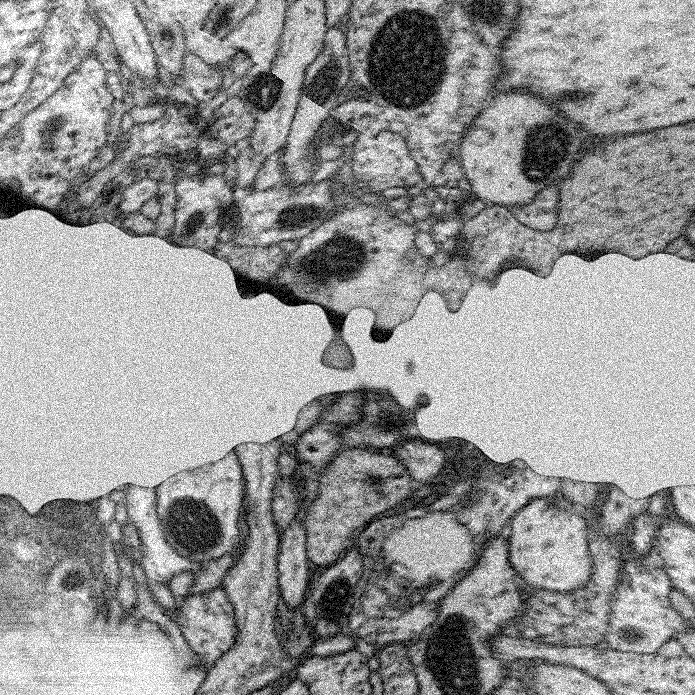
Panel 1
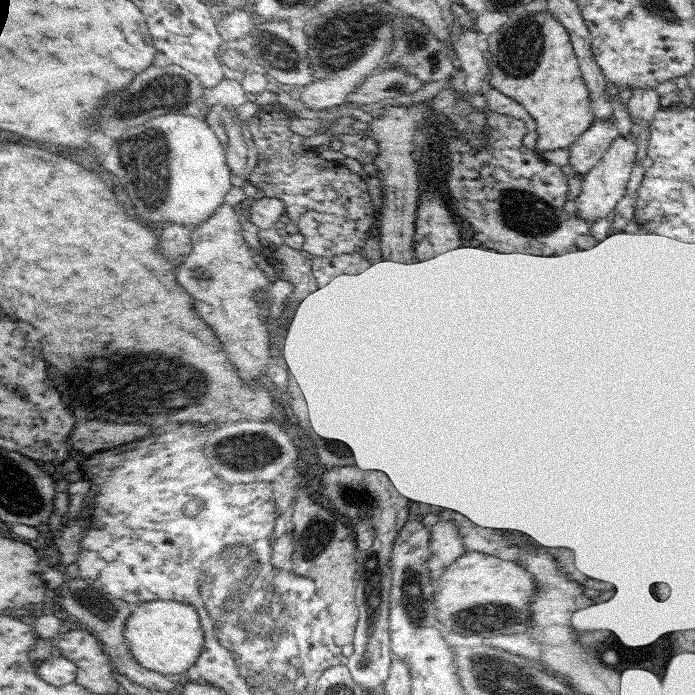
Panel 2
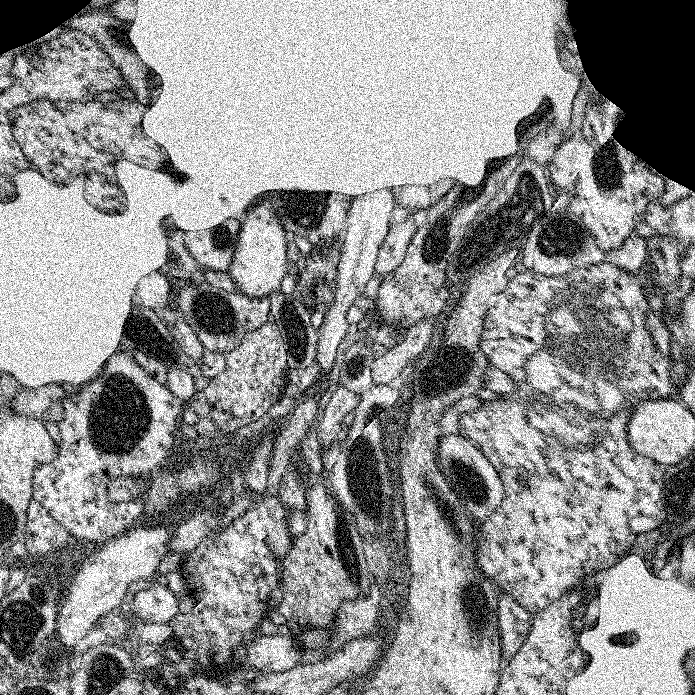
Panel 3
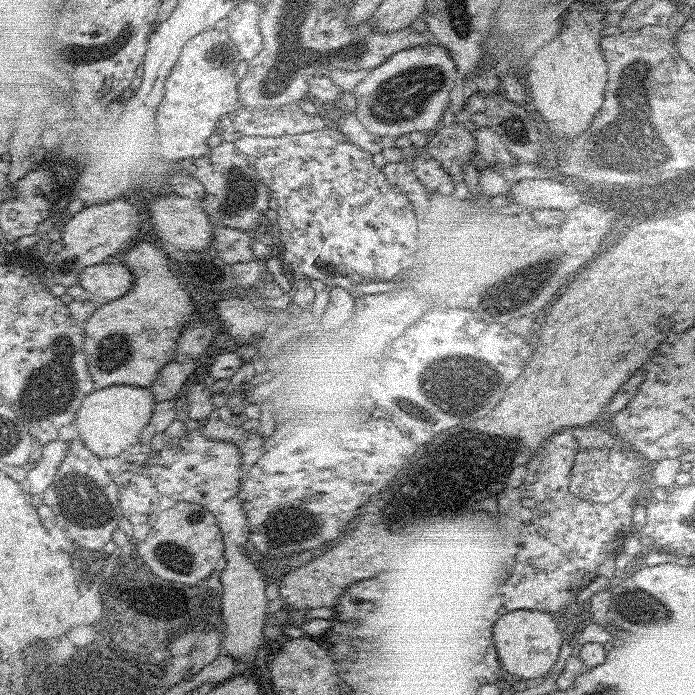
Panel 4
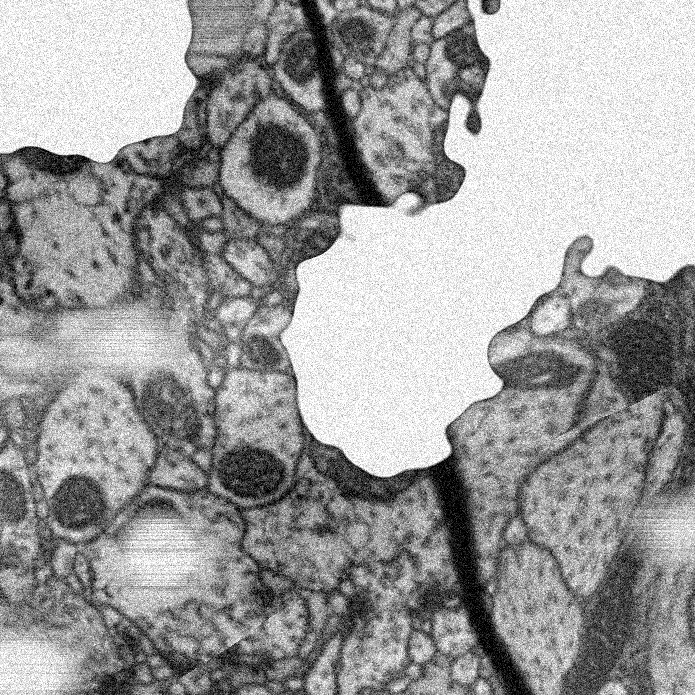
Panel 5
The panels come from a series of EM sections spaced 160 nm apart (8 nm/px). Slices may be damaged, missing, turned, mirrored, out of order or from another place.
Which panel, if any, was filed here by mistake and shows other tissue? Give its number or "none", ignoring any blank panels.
5

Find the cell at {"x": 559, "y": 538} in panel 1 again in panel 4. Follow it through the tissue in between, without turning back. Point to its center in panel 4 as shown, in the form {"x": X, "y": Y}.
{"x": 530, "y": 643}

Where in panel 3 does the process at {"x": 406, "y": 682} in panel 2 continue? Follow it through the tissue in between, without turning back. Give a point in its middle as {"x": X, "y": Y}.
{"x": 542, "y": 149}

